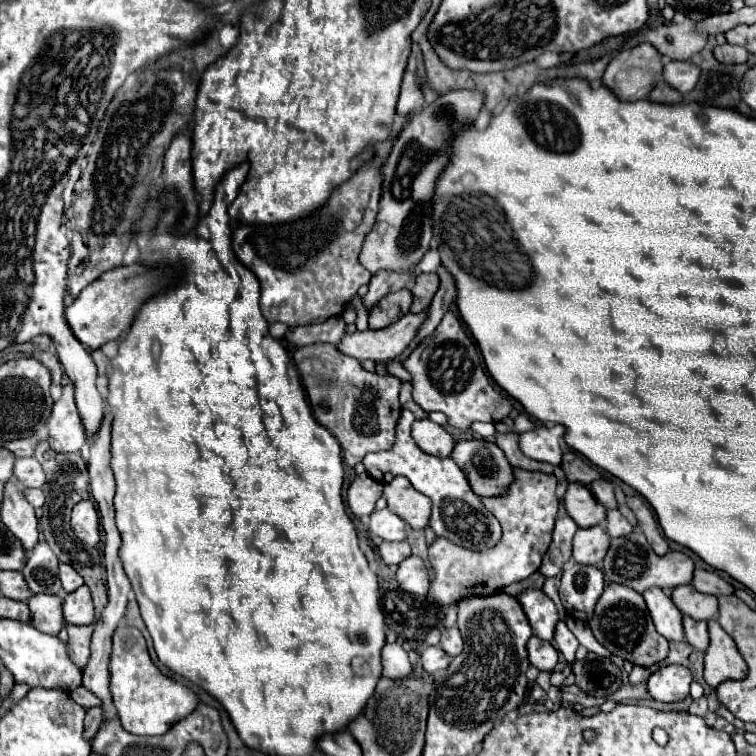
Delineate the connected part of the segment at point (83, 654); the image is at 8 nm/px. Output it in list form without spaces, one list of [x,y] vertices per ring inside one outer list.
[[[67,626],[69,632],[69,656],[71,660],[85,668],[87,660],[89,660],[89,640],[93,634],[93,626]]]

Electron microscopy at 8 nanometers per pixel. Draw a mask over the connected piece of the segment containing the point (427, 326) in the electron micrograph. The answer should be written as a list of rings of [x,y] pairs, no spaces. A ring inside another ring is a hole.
[[[443,264],[437,266],[437,274],[439,274],[439,278],[441,278],[441,286],[439,286],[439,290],[437,290],[437,294],[433,296],[433,302],[431,302],[431,306],[429,306],[429,318],[427,318],[425,324],[421,326],[421,330],[419,330],[415,342],[413,342],[401,356],[395,358],[397,362],[399,362],[399,360],[405,360],[405,356],[409,356],[409,352],[411,352],[425,336],[433,334],[433,330],[435,330],[437,324],[441,322],[443,314],[449,310],[449,306],[453,304],[453,300],[455,300],[455,296],[457,296],[455,280],[453,280],[453,276],[449,274],[449,270],[443,268]]]

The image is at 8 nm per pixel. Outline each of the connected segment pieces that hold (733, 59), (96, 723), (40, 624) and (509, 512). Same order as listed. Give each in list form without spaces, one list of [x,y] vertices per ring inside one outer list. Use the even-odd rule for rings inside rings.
[[[731,44],[715,46],[713,54],[715,54],[717,60],[721,60],[721,64],[745,64],[747,56],[749,56],[749,52],[745,48],[731,46]]]
[[[89,708],[87,714],[85,714],[85,732],[83,732],[83,738],[91,740],[93,734],[97,734],[99,726],[101,726],[101,708]]]
[[[35,594],[29,598],[29,610],[31,610],[31,624],[43,632],[57,636],[61,626],[65,624],[63,612],[61,612],[61,598],[59,596],[47,596],[47,594]]]
[[[513,468],[513,476],[515,480],[509,484],[507,494],[481,498],[485,508],[501,522],[503,536],[499,544],[487,548],[485,552],[471,552],[467,548],[459,548],[451,540],[435,538],[427,546],[429,564],[433,568],[429,596],[443,608],[449,608],[453,602],[471,596],[497,594],[501,588],[513,582],[521,582],[539,570],[541,560],[551,544],[551,532],[559,508],[559,500],[555,496],[557,480],[553,474],[529,472],[523,468]]]

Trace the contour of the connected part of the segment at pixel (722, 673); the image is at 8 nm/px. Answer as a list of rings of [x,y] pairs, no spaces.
[[[709,620],[709,636],[711,644],[705,652],[705,682],[715,688],[723,680],[743,680],[747,676],[747,664],[731,636],[715,620]]]

